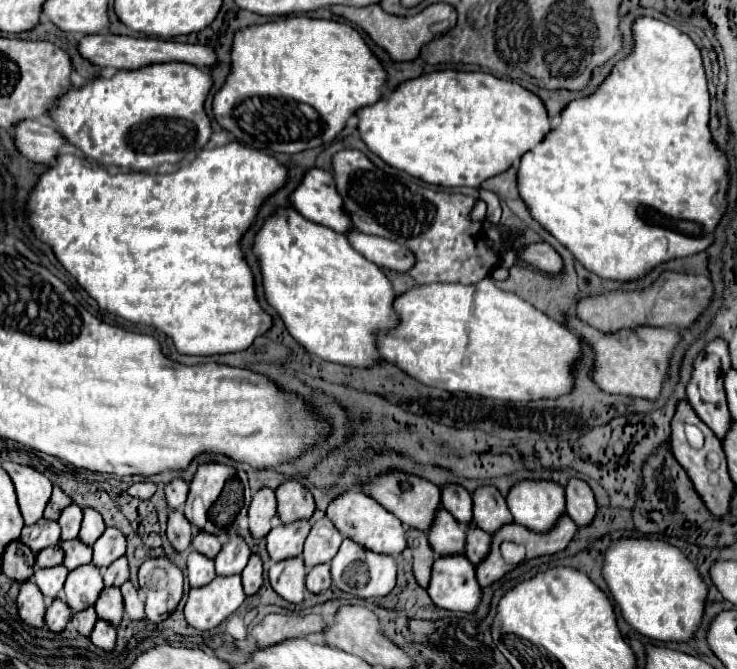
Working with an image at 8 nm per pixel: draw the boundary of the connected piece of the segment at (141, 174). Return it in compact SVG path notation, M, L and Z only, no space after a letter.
M68 140L60 148L60 156L54 166L50 166L48 172L40 176L40 182L36 184L32 196L30 196L30 224L34 228L34 234L52 246L56 258L62 262L62 266L80 282L82 288L98 302L98 306L106 312L112 312L128 322L136 324L148 324L158 330L162 330L166 336L172 338L178 352L192 354L192 356L214 356L214 354L230 354L246 350L258 336L266 334L272 328L272 316L260 306L256 298L256 284L254 284L254 272L250 270L250 264L244 258L244 252L240 250L240 240L246 234L250 226L254 226L260 206L280 188L288 182L288 168L282 166L274 156L268 156L260 150L246 148L238 142L230 142L220 148L204 148L198 152L196 160L188 166L172 172L172 174L159 174L159 169L154 170L122 170L120 166L104 166L98 160L88 158L80 148L72 146Z

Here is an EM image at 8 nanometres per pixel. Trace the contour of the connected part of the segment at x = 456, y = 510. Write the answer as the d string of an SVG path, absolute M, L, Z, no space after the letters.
M444 486L442 488L442 506L464 526L474 522L472 516L472 496L462 486Z

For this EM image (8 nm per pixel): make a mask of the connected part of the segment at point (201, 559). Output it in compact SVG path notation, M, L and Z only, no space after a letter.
M198 552L188 554L188 584L190 588L202 588L204 584L210 584L216 578L216 572L212 568L212 560L206 556L200 556Z

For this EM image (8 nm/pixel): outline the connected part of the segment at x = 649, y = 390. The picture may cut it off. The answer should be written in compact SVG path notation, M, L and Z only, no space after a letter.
M568 316L566 324L578 336L586 338L592 344L592 348L596 350L594 380L598 382L598 386L604 392L624 394L624 396L632 396L632 398L646 398L646 400L656 400L660 396L660 390L668 378L670 356L680 342L678 330L642 326L642 328L636 328L636 332L626 330L626 332L618 332L618 334L604 334L604 332L596 332L590 326L584 326L574 316Z

